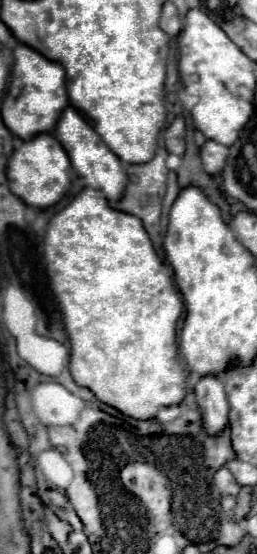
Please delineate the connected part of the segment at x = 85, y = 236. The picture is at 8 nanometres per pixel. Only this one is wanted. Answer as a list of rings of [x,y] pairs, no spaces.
[[[84,188],[68,206],[64,206],[58,214],[54,214],[54,218],[48,222],[46,228],[46,236],[44,236],[44,260],[46,260],[46,270],[50,276],[50,286],[52,292],[60,304],[62,316],[64,316],[64,326],[66,326],[66,334],[70,338],[70,350],[72,350],[72,358],[70,358],[70,372],[72,378],[76,380],[78,386],[86,386],[90,388],[96,398],[108,406],[118,408],[122,414],[138,418],[138,420],[148,420],[154,418],[158,408],[162,406],[172,406],[172,404],[180,404],[184,394],[186,394],[186,382],[184,382],[184,370],[180,366],[180,362],[176,360],[178,356],[178,346],[176,342],[176,322],[184,310],[184,302],[182,302],[182,294],[178,290],[178,286],[172,282],[172,278],[168,276],[168,272],[164,270],[162,260],[156,256],[154,246],[144,230],[144,224],[140,218],[126,214],[122,210],[114,210],[108,206],[108,200],[94,188]]]

